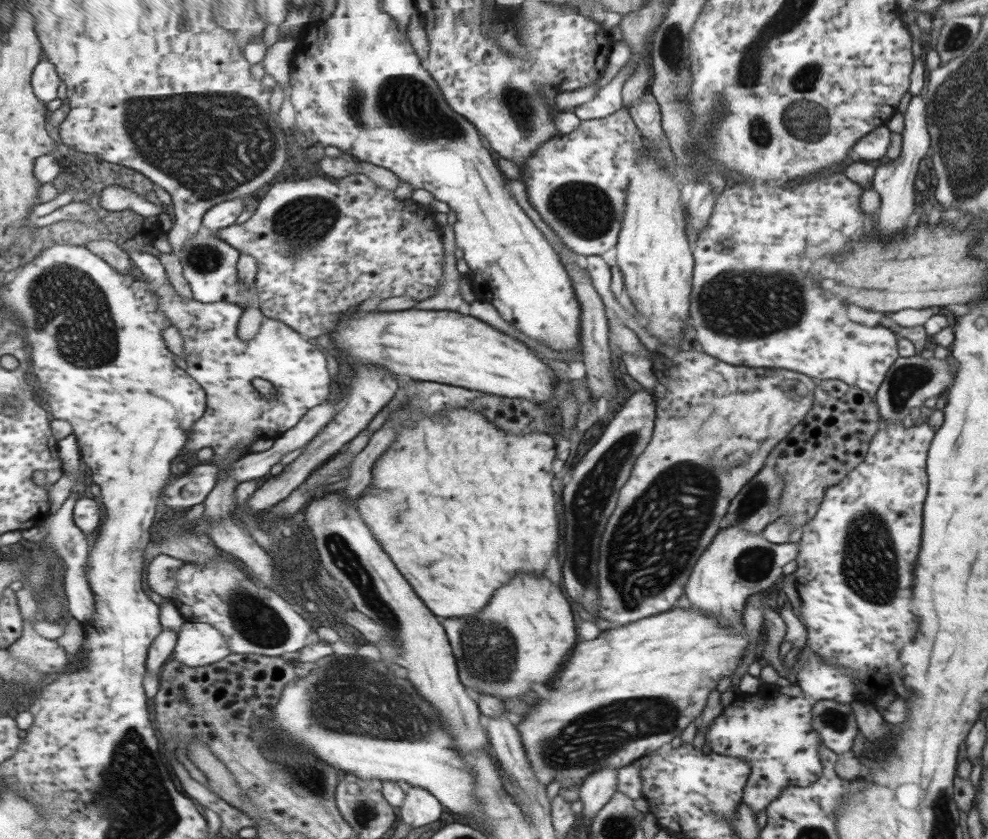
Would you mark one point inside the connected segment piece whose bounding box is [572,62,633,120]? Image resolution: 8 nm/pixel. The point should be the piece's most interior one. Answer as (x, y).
(609, 100)

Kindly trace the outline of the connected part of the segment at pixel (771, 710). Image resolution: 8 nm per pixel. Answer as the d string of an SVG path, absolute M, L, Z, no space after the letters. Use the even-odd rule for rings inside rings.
M746 693L746 698L726 705L720 715L705 728L706 742L710 745L712 752L724 756L735 756L751 766L751 774L743 791L742 804L750 806L756 814L774 803L787 785L810 786L821 777L823 764L818 747L822 742L819 732L813 725L812 712L812 702L800 696L791 697L779 693L777 696L774 694L774 698L770 698L768 702L762 696L752 696L752 704L750 704L750 694Z

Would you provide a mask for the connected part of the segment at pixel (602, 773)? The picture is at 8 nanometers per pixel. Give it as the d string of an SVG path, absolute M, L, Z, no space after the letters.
M602 768L583 780L578 801L584 805L582 812L586 818L594 818L595 814L611 800L616 792L617 778L618 769Z

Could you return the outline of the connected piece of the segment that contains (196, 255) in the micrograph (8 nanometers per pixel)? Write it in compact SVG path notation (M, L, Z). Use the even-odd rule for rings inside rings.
M203 227L203 230L187 244L187 247L179 256L184 266L184 274L189 280L192 290L194 290L194 298L206 303L222 302L224 300L234 302L234 304L244 302L240 295L248 289L248 286L242 284L238 270L241 253L229 242L216 236L214 231Z

